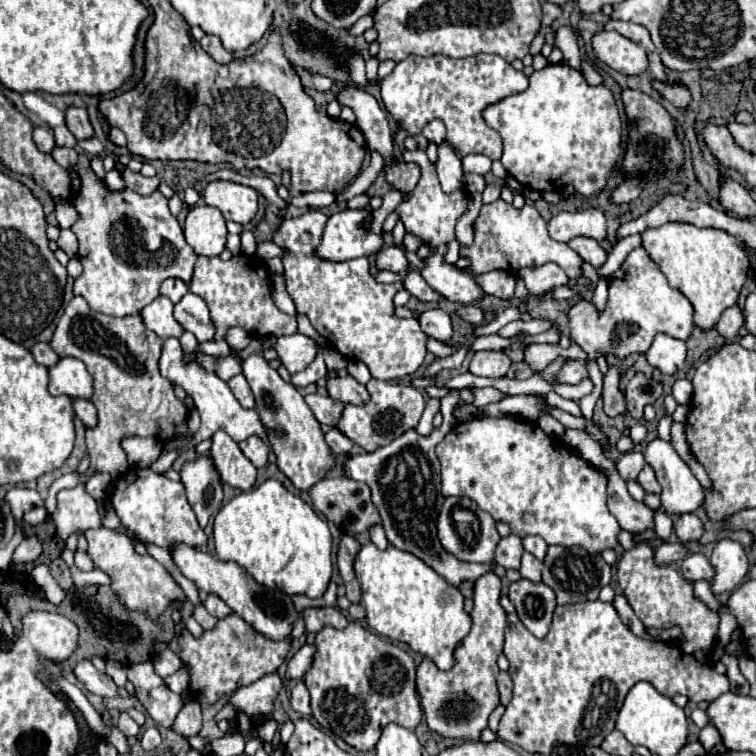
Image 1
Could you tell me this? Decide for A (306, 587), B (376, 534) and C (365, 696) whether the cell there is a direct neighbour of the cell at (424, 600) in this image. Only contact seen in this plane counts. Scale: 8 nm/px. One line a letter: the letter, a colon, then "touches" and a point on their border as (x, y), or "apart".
A: apart
B: touches (378, 547)
C: touches (384, 637)

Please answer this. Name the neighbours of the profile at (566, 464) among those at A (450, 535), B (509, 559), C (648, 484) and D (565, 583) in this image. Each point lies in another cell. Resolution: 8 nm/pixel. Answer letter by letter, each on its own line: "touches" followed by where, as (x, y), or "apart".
A: touches (476, 504)
B: touches (516, 535)
C: apart
D: touches (575, 546)

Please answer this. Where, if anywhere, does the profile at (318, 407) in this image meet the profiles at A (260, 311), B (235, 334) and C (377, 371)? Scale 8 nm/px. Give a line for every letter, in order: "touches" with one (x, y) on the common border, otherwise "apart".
A: apart
B: apart
C: apart

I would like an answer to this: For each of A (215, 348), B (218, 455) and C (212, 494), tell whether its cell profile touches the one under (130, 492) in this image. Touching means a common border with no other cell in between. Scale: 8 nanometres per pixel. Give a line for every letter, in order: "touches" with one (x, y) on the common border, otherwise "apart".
A: apart
B: apart
C: touches (190, 505)

